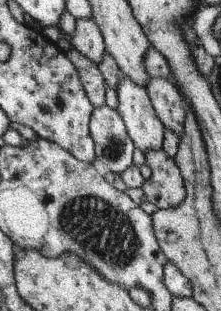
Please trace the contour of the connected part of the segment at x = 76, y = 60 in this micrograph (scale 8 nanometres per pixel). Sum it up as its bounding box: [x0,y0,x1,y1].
[65,48,105,108]

